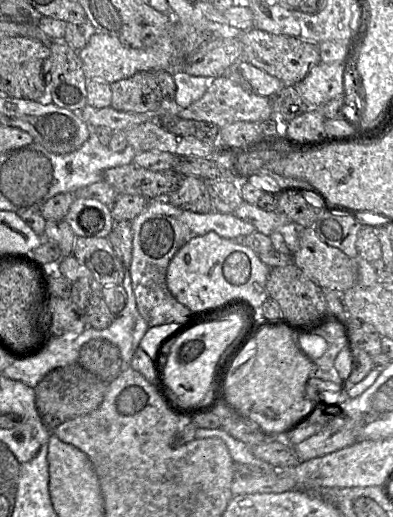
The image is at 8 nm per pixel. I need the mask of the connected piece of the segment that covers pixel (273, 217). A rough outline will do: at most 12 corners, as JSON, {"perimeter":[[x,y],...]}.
{"perimeter":[[244,201],[232,214],[270,236],[289,224],[283,213]]}

